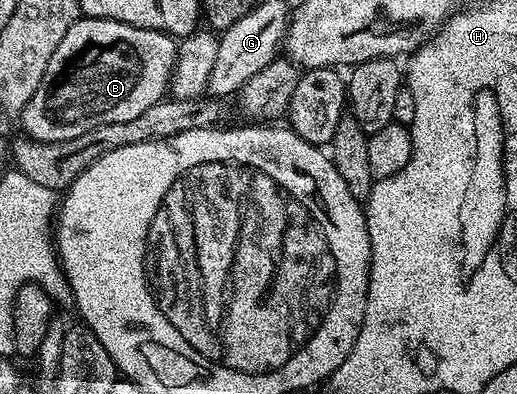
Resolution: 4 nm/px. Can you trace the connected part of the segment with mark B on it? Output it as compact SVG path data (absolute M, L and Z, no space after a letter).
M94 16L79 18L71 26L71 30L67 30L63 42L59 42L59 46L55 46L55 54L51 54L51 62L47 62L47 70L39 82L39 90L35 90L35 94L31 94L31 102L27 102L27 106L19 113L21 128L25 131L22 133L28 139L39 142L63 142L67 138L79 138L79 134L87 134L87 130L95 130L95 126L103 126L111 122L131 122L131 118L139 118L139 114L143 114L151 106L155 106L155 102L166 99L178 51L178 41L174 37L168 36L166 32L143 30L139 26L127 26L127 22L115 22Z

